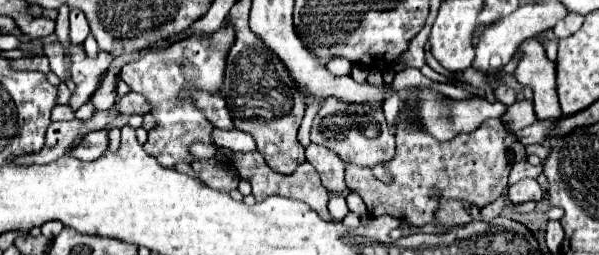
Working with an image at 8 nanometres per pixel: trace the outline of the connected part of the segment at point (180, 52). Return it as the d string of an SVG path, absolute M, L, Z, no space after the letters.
M225 24L213 36L191 36L169 46L165 52L145 52L137 62L127 64L121 70L121 78L129 84L133 92L139 92L149 100L149 104L153 106L151 114L159 120L159 126L149 132L149 140L143 148L147 154L153 154L161 166L171 168L179 160L193 160L189 154L191 144L213 142L213 126L203 118L203 114L193 106L191 100L177 100L177 96L185 86L189 90L217 92L223 84L225 56L233 42L235 32L229 24Z

